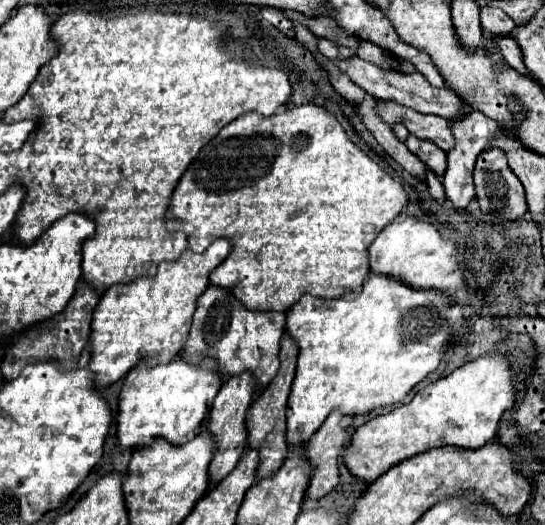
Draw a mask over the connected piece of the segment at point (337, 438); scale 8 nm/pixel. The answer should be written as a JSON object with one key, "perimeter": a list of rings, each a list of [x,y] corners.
{"perimeter":[[[332,410],[318,432],[310,438],[310,458],[314,458],[318,470],[314,472],[314,482],[310,482],[308,498],[322,498],[338,486],[340,470],[338,458],[346,444],[346,428],[340,426],[344,414],[340,410]]]}

